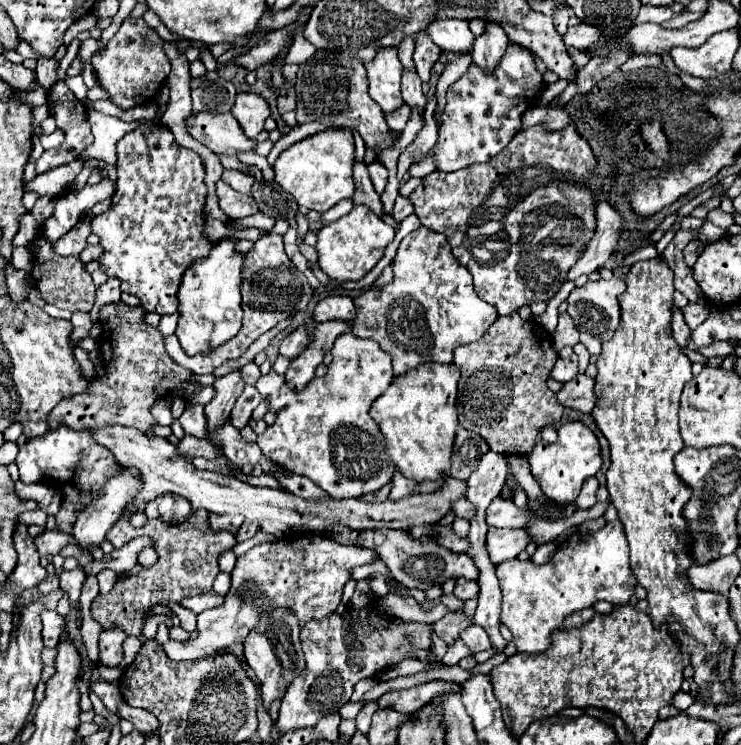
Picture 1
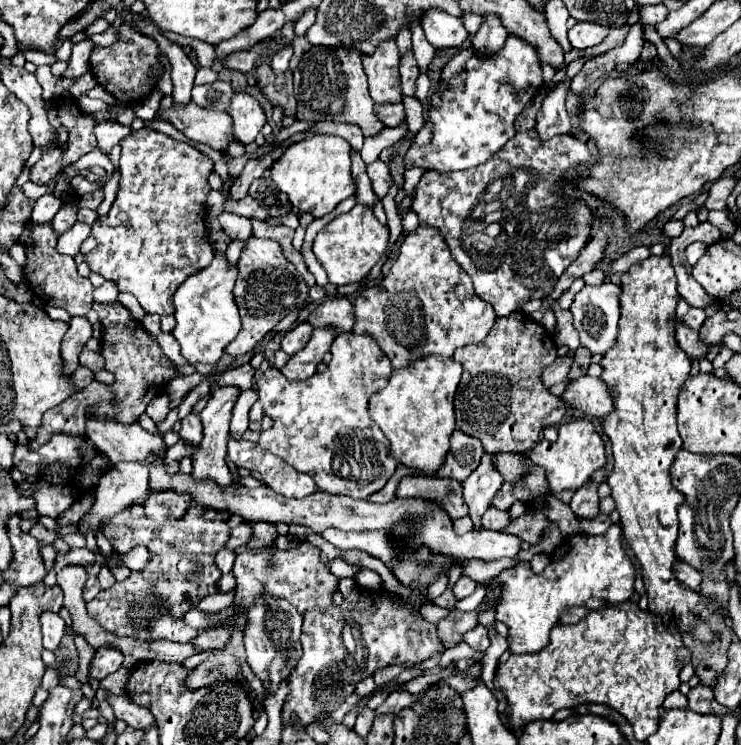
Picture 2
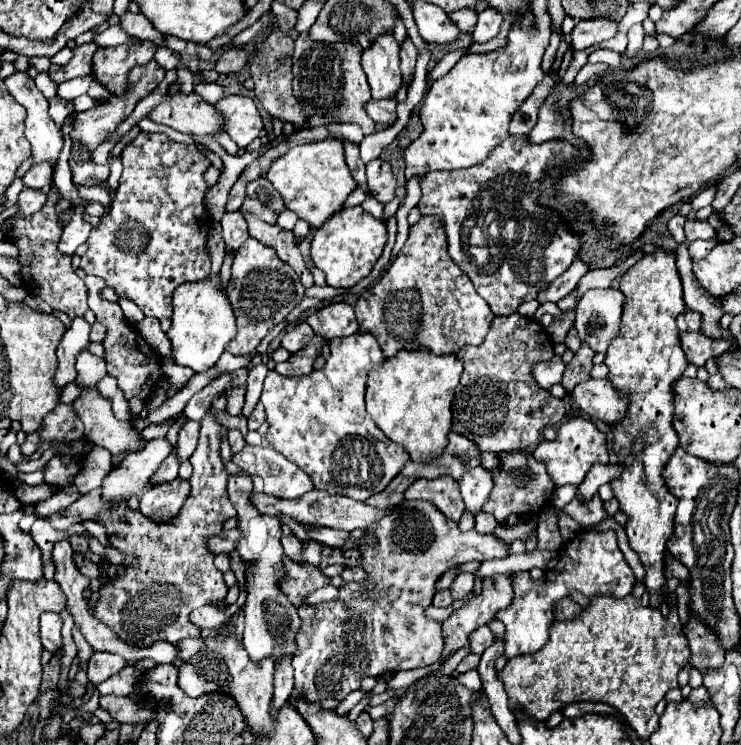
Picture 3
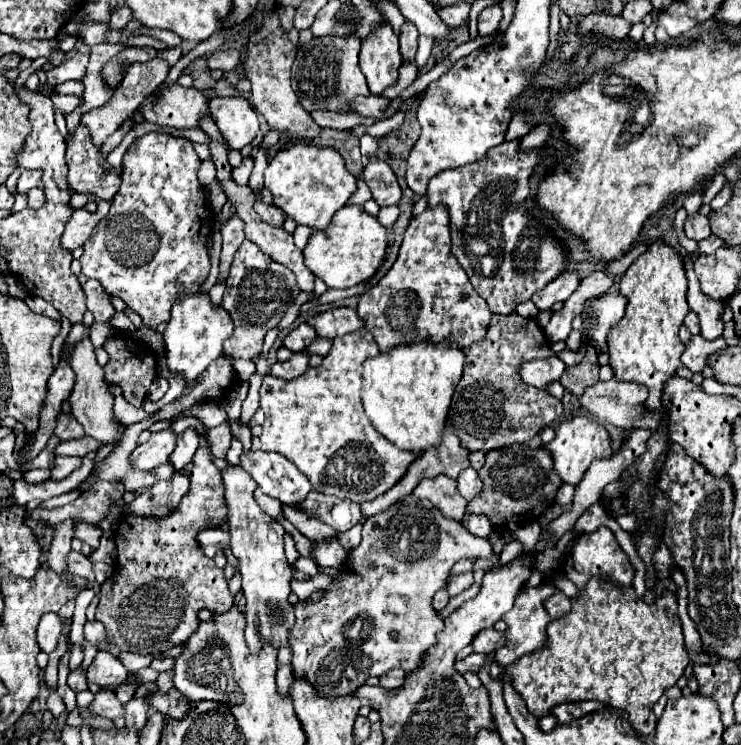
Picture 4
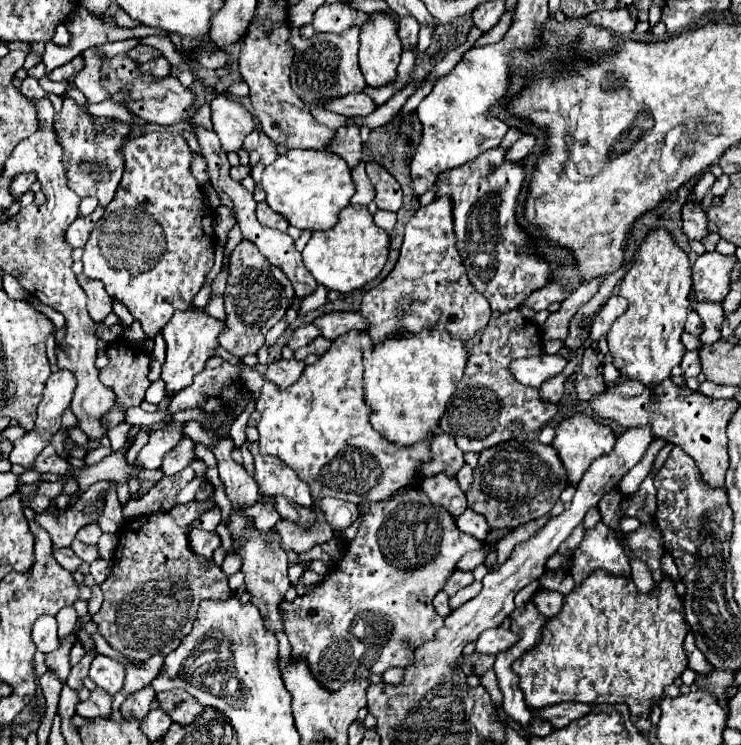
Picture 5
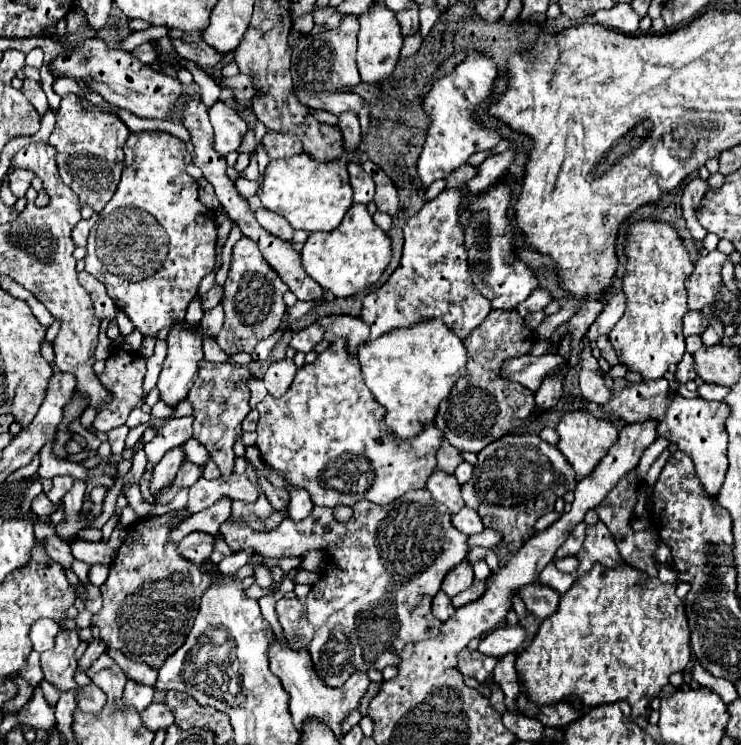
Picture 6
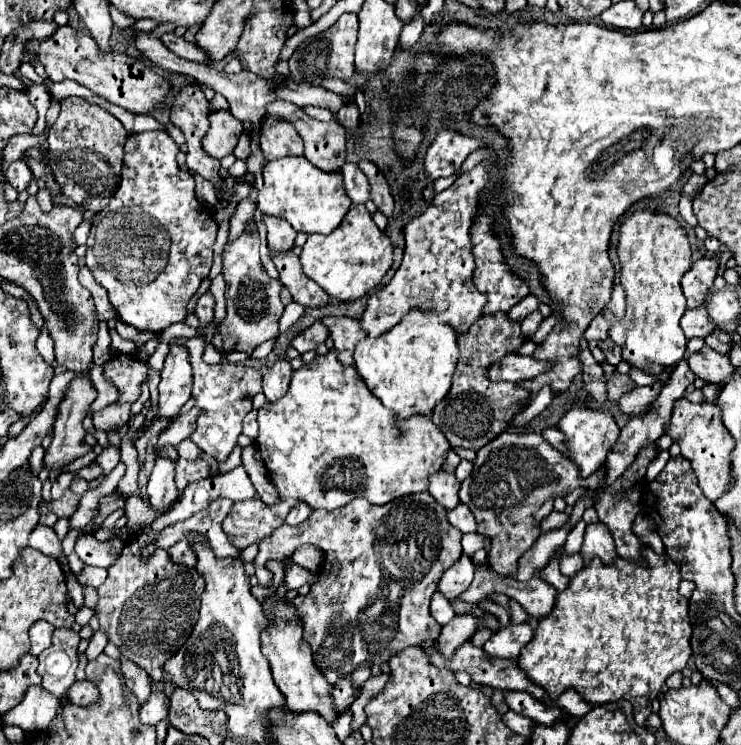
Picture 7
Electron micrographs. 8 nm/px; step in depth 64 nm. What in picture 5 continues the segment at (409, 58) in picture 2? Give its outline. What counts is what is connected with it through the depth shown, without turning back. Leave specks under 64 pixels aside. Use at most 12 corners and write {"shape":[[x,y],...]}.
{"shape":[[412,16],[400,18],[398,36],[404,48],[418,42],[420,22]]}

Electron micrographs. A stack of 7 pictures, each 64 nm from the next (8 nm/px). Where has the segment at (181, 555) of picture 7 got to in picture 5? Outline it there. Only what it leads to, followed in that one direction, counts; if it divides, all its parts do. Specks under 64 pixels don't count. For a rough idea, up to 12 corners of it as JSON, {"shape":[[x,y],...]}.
{"shape":[[194,528],[188,546],[196,556],[212,560],[220,546],[214,532]]}

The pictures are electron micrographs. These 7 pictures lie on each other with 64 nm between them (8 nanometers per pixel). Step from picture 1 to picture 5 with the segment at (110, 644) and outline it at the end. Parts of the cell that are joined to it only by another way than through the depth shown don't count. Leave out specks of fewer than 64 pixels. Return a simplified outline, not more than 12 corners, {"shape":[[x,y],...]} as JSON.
{"shape":[[98,654],[88,678],[116,694],[124,686],[124,666]]}

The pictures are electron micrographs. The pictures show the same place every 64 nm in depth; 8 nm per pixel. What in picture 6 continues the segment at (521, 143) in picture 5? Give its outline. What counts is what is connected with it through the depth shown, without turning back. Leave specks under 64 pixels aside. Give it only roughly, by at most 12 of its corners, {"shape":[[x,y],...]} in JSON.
{"shape":[[488,156],[404,226],[400,266],[364,298],[370,340],[440,318],[466,338],[488,316],[460,208],[510,166]]}

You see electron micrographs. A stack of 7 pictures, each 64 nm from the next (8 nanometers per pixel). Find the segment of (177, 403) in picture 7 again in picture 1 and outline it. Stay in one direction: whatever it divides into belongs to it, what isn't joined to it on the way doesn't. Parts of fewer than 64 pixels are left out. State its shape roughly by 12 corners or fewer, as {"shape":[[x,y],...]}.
{"shape":[[236,240],[186,270],[176,336],[208,354],[242,328]]}

